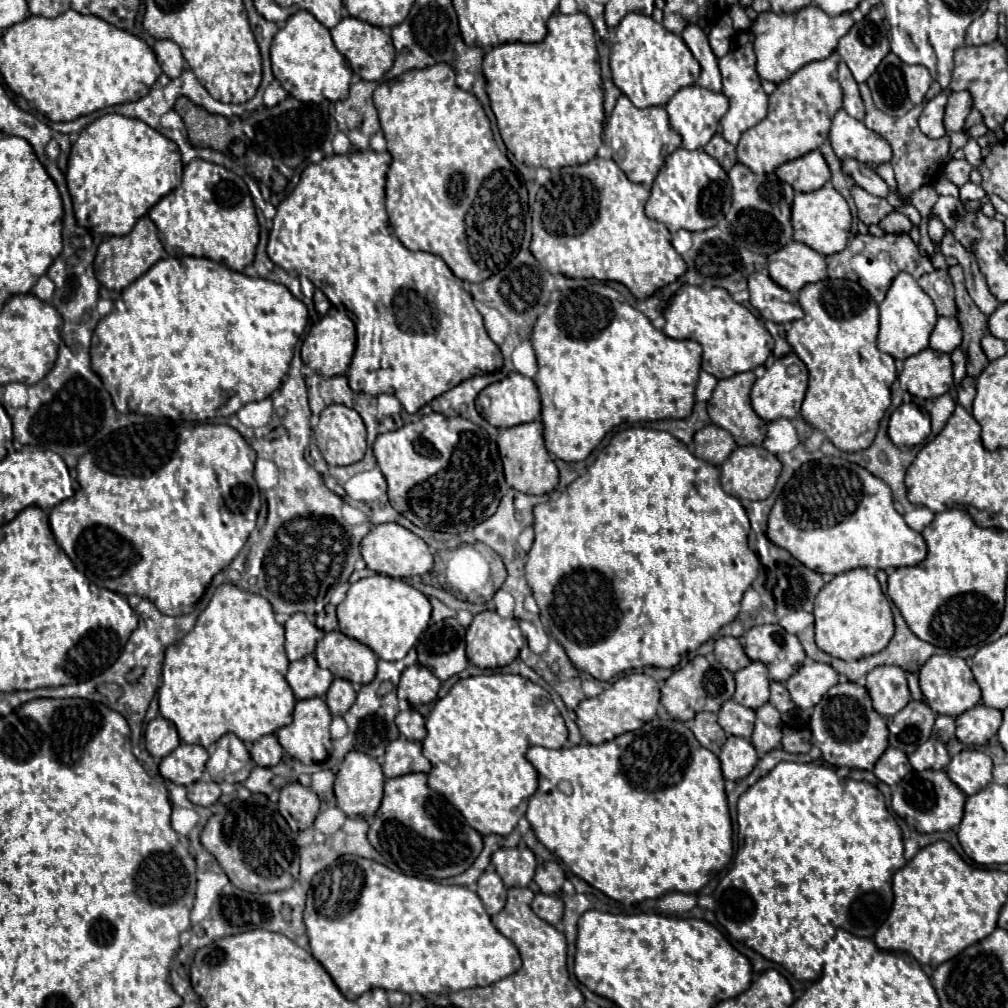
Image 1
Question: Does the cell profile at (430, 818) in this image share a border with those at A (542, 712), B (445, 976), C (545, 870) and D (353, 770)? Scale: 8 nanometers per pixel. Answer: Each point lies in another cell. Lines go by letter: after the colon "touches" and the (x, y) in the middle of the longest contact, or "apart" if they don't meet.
A: touches (453, 806)
B: touches (419, 877)
C: apart
D: touches (381, 799)

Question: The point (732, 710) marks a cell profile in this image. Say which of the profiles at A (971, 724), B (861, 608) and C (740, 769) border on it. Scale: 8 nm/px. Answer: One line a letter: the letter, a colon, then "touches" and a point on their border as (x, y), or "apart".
A: apart
B: apart
C: touches (738, 736)

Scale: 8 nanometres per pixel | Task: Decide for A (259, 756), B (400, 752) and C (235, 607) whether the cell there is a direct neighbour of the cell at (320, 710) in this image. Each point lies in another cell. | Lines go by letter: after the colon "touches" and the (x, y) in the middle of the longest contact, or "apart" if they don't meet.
A: touches (279, 743)
B: apart
C: touches (292, 718)

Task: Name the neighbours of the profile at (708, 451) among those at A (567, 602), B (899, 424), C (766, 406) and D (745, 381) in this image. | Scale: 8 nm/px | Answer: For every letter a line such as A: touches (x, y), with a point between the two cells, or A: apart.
A: touches (703, 459)
B: apart
C: apart
D: touches (727, 432)

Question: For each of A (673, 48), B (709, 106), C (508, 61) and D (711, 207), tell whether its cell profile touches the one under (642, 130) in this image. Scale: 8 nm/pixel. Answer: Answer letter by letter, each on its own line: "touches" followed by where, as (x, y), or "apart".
A: touches (638, 106)
B: touches (670, 126)
C: touches (602, 132)
D: touches (664, 161)

